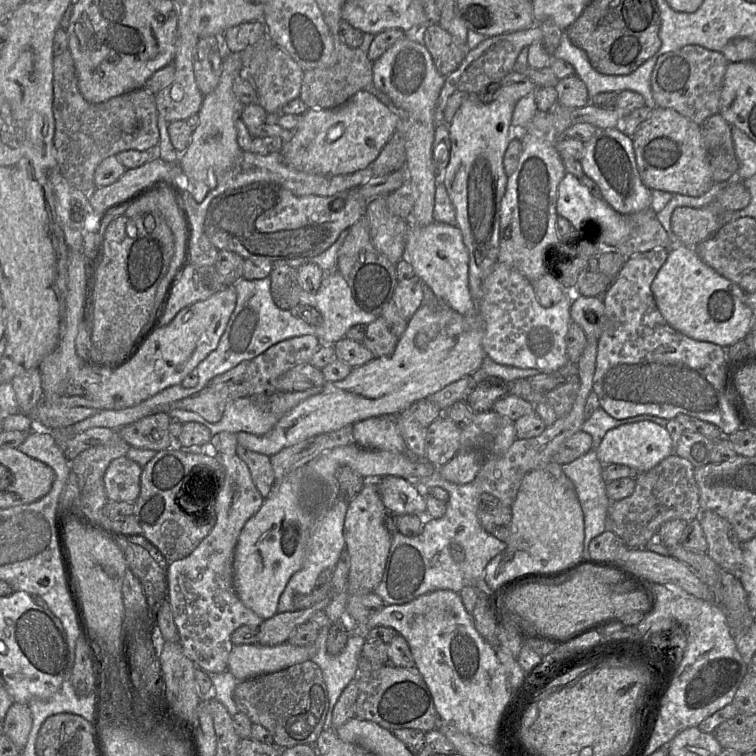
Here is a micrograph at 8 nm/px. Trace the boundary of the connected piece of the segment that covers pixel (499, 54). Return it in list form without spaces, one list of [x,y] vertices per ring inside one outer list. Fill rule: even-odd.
[[[539,25],[529,29],[486,37],[477,47],[467,51],[459,67],[447,75],[435,105],[435,122],[442,123],[443,113],[448,98],[456,92],[466,92],[478,95],[492,83],[502,80],[514,70],[517,58],[523,48],[528,48],[533,43],[542,43],[543,32]]]

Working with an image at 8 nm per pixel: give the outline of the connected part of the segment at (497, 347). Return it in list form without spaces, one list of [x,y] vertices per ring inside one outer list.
[[[497,261],[482,284],[478,311],[484,322],[482,346],[486,356],[494,362],[519,368],[533,368],[541,373],[558,370],[570,360],[566,353],[566,335],[571,320],[570,307],[573,300],[572,290],[564,290],[563,297],[554,306],[545,308],[537,300],[532,282],[515,269]]]

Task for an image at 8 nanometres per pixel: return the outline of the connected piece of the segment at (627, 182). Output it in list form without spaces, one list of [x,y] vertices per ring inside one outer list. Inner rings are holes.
[[[621,127],[598,128],[592,138],[584,143],[584,147],[585,153],[581,160],[583,171],[597,184],[601,198],[609,206],[622,215],[630,215],[651,207],[652,190],[644,185],[639,176],[632,138],[625,134]]]

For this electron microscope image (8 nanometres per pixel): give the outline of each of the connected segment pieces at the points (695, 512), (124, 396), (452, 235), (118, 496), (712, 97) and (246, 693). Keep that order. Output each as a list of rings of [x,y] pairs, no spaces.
[[[673,452],[652,469],[639,473],[634,492],[629,497],[611,503],[608,509],[608,530],[622,538],[629,548],[643,548],[654,538],[663,523],[673,519],[689,522],[699,518],[700,490],[695,480],[695,469],[696,467],[689,460]]]
[[[233,286],[204,301],[183,308],[166,326],[158,328],[131,356],[106,376],[100,384],[88,387],[84,397],[105,410],[119,410],[140,404],[182,380],[196,369],[218,346],[235,308],[237,293]]]
[[[408,219],[405,257],[415,275],[426,284],[437,299],[461,315],[475,312],[476,304],[469,287],[469,254],[458,226],[433,221],[420,226]]]
[[[121,456],[110,462],[104,474],[104,486],[108,501],[134,503],[140,493],[142,466]]]
[[[687,45],[661,55],[651,75],[651,88],[656,106],[674,109],[701,125],[708,117],[719,113],[722,85],[728,63],[721,52],[712,51],[699,45]]]
[[[311,660],[240,682],[233,692],[233,699],[238,711],[244,713],[253,724],[267,729],[274,744],[281,749],[314,745],[323,731],[329,707],[322,672]]]

